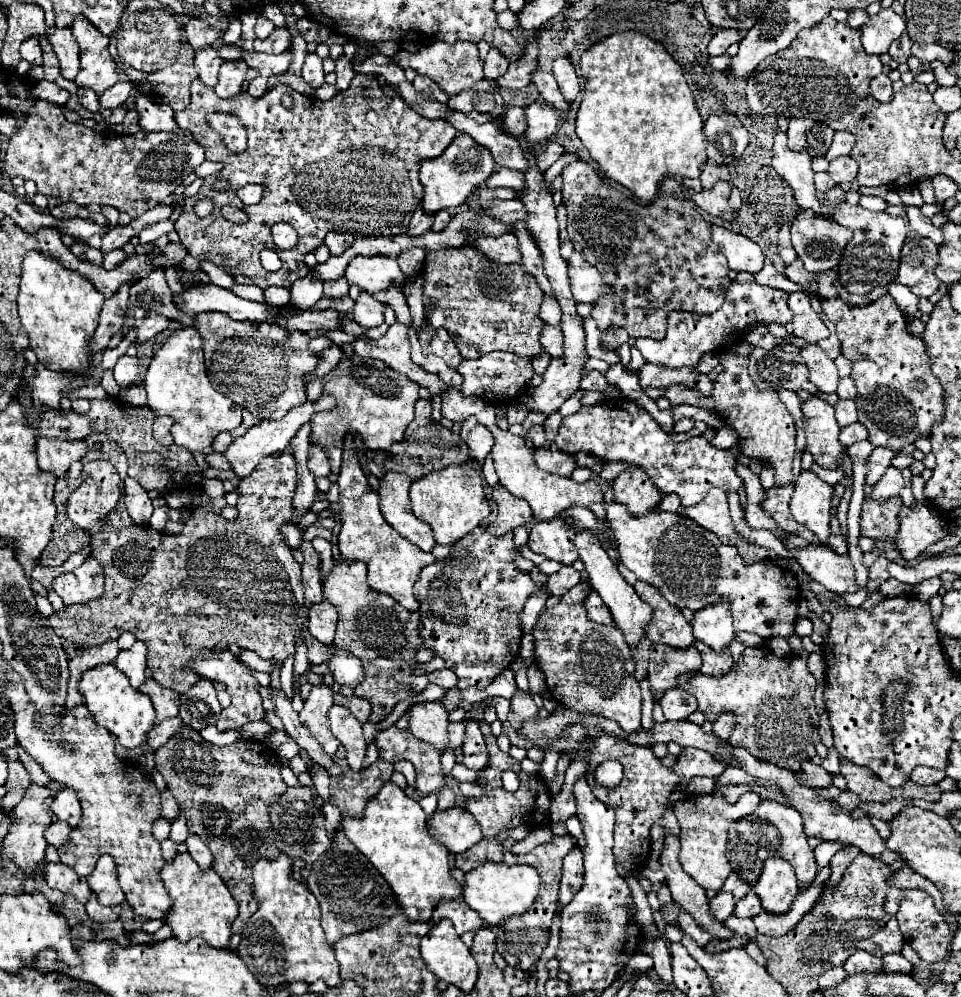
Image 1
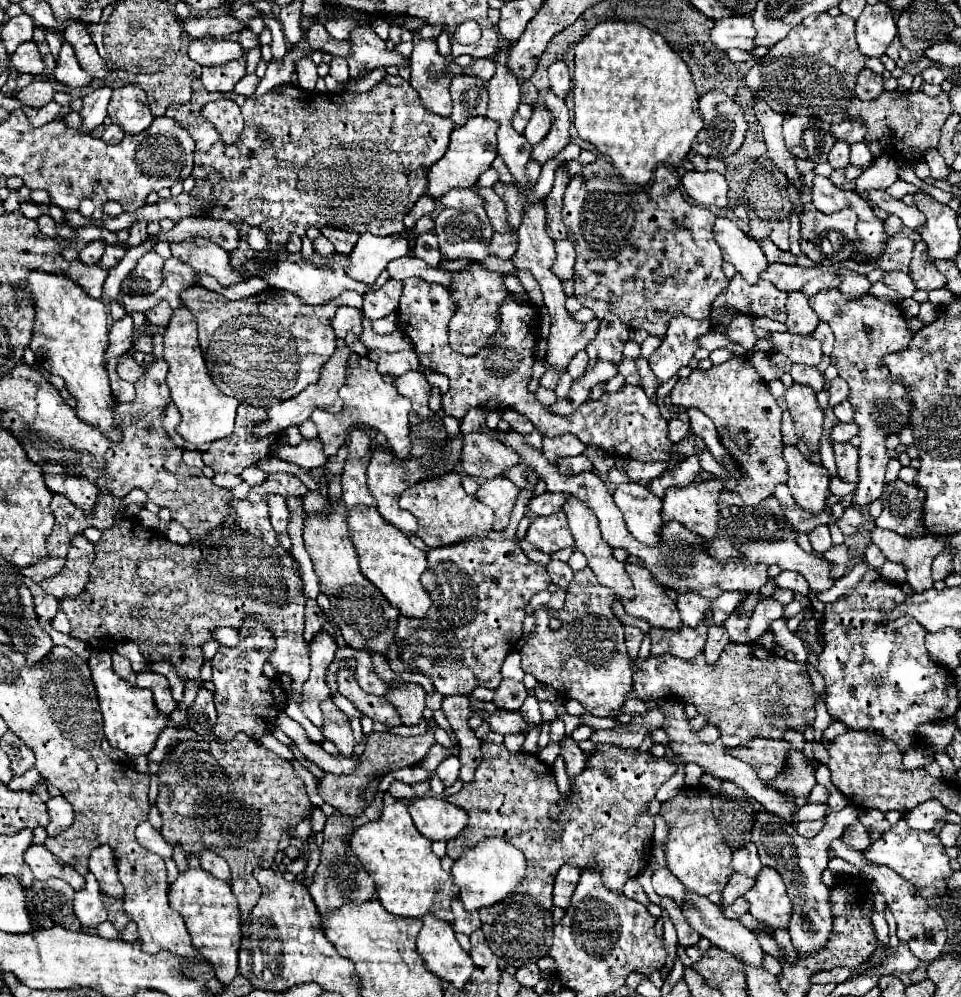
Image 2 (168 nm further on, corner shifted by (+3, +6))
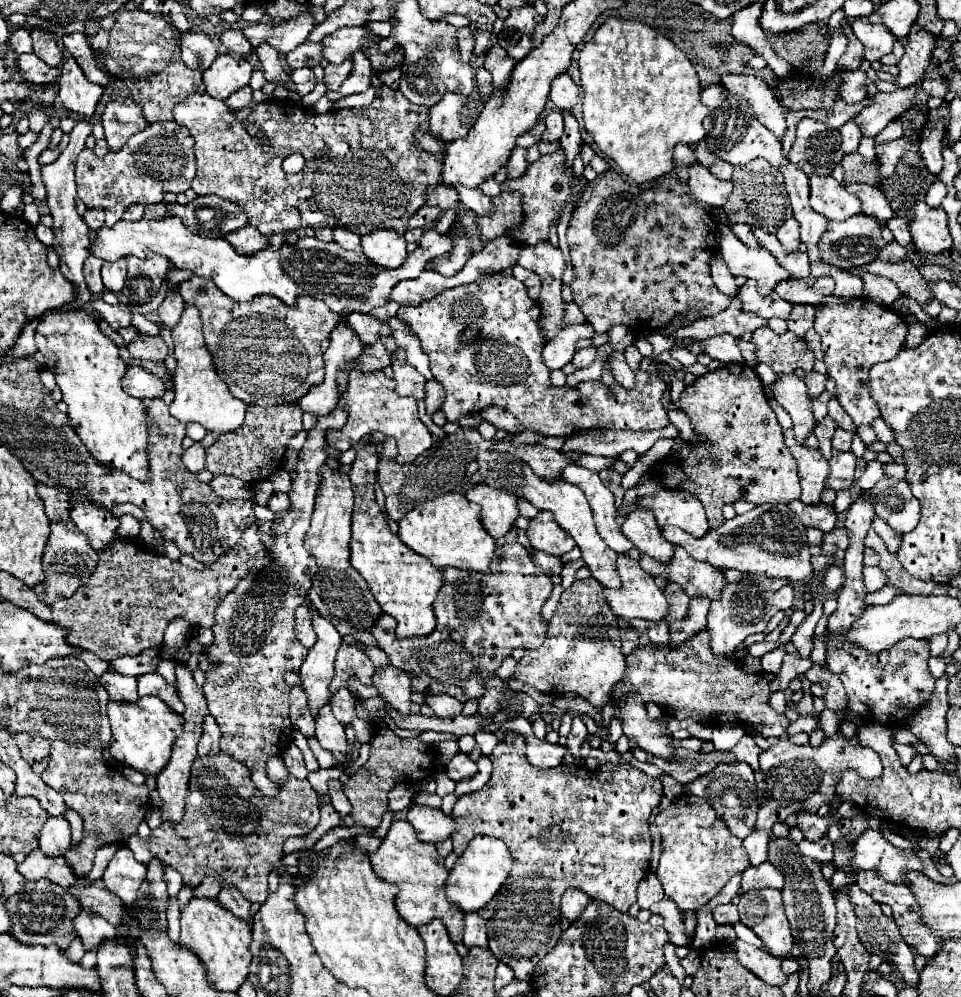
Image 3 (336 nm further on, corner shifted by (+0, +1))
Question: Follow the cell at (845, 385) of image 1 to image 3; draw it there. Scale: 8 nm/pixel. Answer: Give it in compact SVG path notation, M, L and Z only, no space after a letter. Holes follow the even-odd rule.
M825 391L821 397L813 399L813 417L815 421L821 421L823 417L827 417L827 403L829 403L831 395Z

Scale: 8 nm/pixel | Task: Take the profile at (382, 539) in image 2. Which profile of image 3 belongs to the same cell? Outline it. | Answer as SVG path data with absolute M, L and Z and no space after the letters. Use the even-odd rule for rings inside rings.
M363 465L351 467L351 487L355 491L355 509L353 509L353 527L351 527L351 565L367 581L369 591L375 595L381 609L397 621L395 635L397 639L423 637L433 633L435 615L433 601L443 587L443 573L429 565L429 561L411 549L401 545L399 537L391 533L385 515L375 503L375 469L369 471Z

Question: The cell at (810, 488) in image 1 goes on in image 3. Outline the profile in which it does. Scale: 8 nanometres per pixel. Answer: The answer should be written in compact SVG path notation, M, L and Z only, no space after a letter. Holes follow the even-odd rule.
M785 431L785 443L791 449L797 469L799 469L799 483L801 483L801 501L807 505L821 503L821 491L825 489L825 475L829 475L827 459L819 453L819 449L809 449L793 437L793 431Z

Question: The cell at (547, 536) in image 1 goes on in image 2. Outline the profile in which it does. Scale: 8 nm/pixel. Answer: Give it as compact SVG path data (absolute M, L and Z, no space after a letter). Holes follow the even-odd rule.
M564 512L536 518L526 532L526 540L546 554L574 546L574 538L568 530Z

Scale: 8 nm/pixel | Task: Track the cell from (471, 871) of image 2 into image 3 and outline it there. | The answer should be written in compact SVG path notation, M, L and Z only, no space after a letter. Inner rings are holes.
M489 835L473 837L469 841L467 849L455 861L451 873L445 881L447 899L465 913L479 911L481 907L485 907L495 897L499 887L505 883L505 879L509 877L511 865L513 865L513 859L509 857L509 849L501 839L495 839Z

